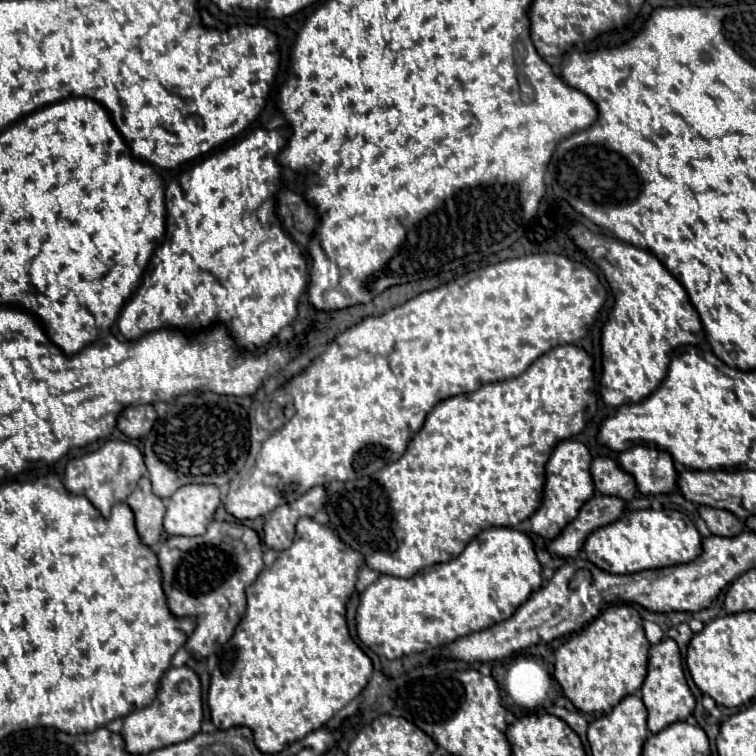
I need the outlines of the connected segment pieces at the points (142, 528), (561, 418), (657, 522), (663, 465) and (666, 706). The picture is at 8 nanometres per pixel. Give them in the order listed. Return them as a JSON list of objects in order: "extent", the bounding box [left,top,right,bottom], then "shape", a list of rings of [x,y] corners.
[{"extent":[126,476,166,546],"shape":[[[142,476],[138,482],[138,488],[126,498],[128,506],[134,512],[138,534],[142,536],[144,544],[156,546],[162,534],[162,520],[166,514],[164,502],[152,492],[152,484],[148,476]]]},{"extent":[326,344,598,578],"shape":[[[572,344],[556,346],[550,352],[542,354],[518,378],[496,382],[496,384],[484,384],[476,392],[452,396],[452,398],[436,404],[434,410],[428,414],[428,418],[424,422],[424,428],[418,434],[414,434],[406,454],[400,460],[396,460],[394,464],[388,464],[382,470],[378,470],[376,474],[372,474],[368,478],[362,478],[362,480],[330,484],[328,486],[328,504],[326,504],[326,510],[330,514],[330,524],[348,546],[352,546],[354,550],[364,554],[364,560],[366,560],[368,568],[372,568],[376,572],[382,572],[382,574],[408,578],[408,576],[414,576],[416,572],[420,572],[426,566],[448,562],[452,558],[460,556],[460,552],[466,548],[468,540],[472,540],[472,536],[480,534],[484,528],[516,526],[522,520],[530,518],[532,512],[536,512],[536,508],[540,506],[540,496],[544,492],[544,464],[548,462],[548,456],[552,454],[552,448],[560,440],[574,438],[584,430],[588,420],[596,414],[596,402],[598,402],[598,396],[596,396],[596,384],[594,384],[594,360],[592,360],[592,356],[586,350],[580,350],[578,346],[572,346]]]},{"extent":[584,510,702,574],"shape":[[[632,510],[628,516],[594,530],[584,550],[588,560],[610,574],[634,574],[648,568],[666,568],[692,562],[702,552],[702,536],[688,516],[672,510]]]},{"extent":[618,446,676,494],"shape":[[[634,446],[618,456],[620,466],[636,478],[642,494],[670,494],[676,490],[676,464],[666,450]]]},{"extent":[642,638,696,732],"shape":[[[664,638],[660,644],[650,648],[650,662],[648,662],[648,676],[642,686],[642,700],[648,708],[648,728],[650,732],[660,732],[662,728],[686,720],[694,708],[696,700],[688,688],[684,668],[682,668],[682,656],[678,650],[678,644],[672,638]]]}]

